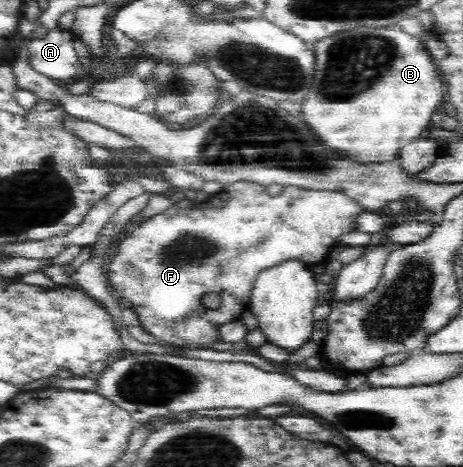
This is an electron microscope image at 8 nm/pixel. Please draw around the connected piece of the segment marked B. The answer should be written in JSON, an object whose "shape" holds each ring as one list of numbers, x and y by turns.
{"shape":[[360,25,355,29,346,32,333,33,332,36,324,37,319,44,315,44,312,49,315,55,316,72,311,80,311,88,307,90,304,100,301,101,303,121,310,126,315,135,333,151,339,151,340,158,347,159,348,162,359,163,382,163,400,156,400,150,412,141,426,135,431,126,431,116,441,110,441,106,446,100,446,91,441,73,437,64,432,60,429,52,425,48,424,38,419,38,407,34,399,26,389,26,384,28,367,27]]}

